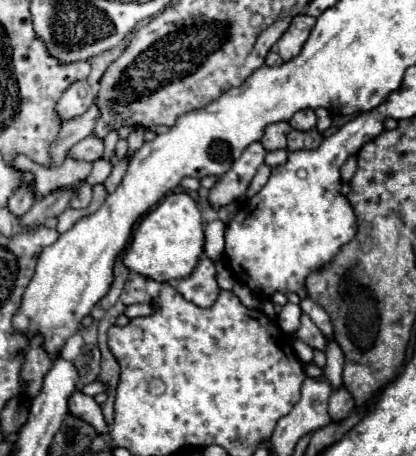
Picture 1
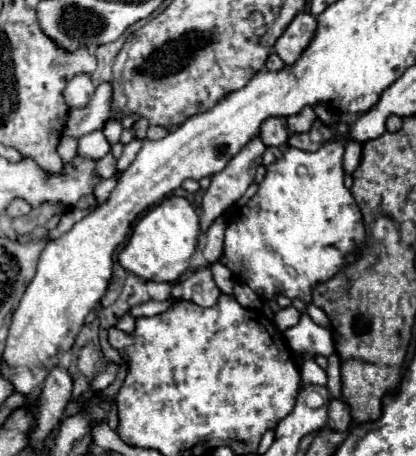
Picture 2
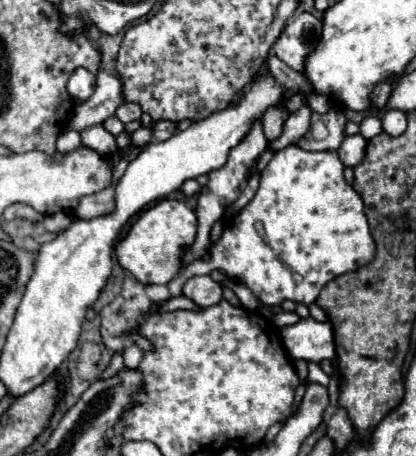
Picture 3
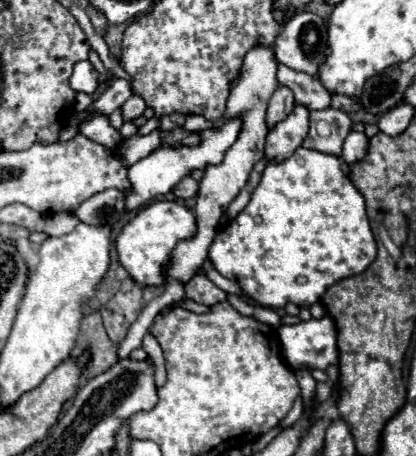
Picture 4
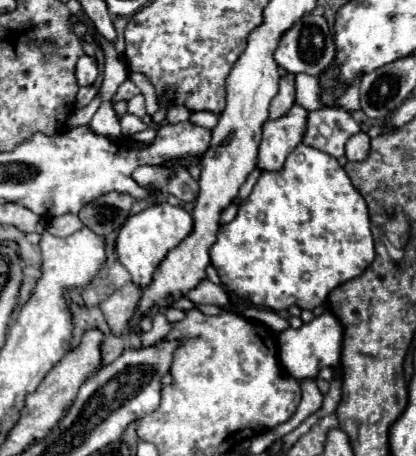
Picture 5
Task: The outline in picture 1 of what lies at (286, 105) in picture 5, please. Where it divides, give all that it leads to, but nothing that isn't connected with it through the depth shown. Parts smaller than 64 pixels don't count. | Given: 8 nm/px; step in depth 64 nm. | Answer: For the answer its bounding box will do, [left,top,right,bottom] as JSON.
[260,124,290,152]

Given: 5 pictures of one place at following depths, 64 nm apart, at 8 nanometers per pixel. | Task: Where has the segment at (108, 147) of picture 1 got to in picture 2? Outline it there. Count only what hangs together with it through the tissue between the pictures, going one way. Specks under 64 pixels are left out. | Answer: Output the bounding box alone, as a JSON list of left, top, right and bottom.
[104,122,122,145]

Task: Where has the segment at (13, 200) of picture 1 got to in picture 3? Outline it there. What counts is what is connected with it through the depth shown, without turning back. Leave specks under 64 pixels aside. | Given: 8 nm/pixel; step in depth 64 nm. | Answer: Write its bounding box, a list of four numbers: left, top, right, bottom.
[2,204,42,222]

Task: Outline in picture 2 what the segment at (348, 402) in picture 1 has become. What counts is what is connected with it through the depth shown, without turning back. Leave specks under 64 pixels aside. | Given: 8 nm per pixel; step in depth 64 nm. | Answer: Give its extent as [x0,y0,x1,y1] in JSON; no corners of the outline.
[328,398,350,430]

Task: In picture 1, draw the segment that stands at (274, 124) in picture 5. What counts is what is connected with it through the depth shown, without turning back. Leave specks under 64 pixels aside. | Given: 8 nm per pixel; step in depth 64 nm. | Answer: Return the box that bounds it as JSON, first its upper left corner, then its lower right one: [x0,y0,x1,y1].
[290,108,316,132]

